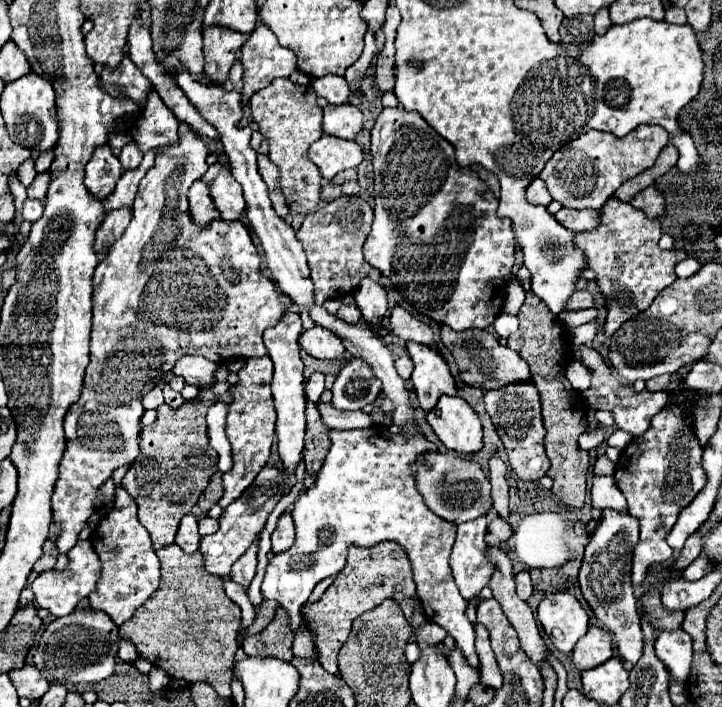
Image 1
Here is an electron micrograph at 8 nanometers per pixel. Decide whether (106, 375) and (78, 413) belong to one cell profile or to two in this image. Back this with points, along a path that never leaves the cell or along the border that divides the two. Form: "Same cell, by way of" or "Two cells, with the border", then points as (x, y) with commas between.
Same cell, by way of (88, 393), (81, 404)

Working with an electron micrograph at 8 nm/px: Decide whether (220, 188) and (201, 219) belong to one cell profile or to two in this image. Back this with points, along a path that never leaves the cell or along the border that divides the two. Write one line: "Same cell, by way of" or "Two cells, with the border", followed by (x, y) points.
Two cells, with the border (202, 179), (202, 181), (205, 181), (210, 186), (211, 198), (213, 198), (213, 202), (217, 207), (218, 213), (220, 214), (220, 219)

